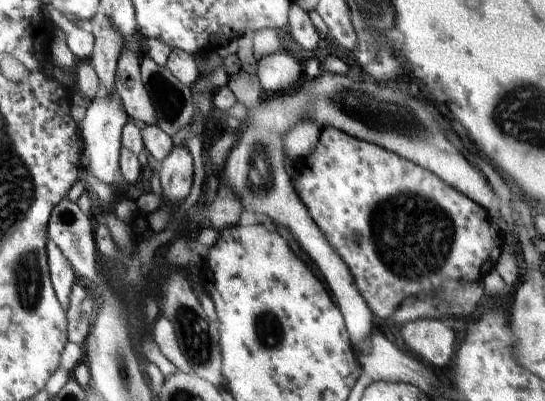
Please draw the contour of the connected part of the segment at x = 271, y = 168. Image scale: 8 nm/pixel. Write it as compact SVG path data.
M243 69L228 78L228 89L234 93L237 101L244 105L248 117L238 135L240 139L235 143L236 147L233 147L226 157L221 178L238 195L246 211L258 211L270 218L279 232L286 235L290 243L309 260L318 275L321 278L324 275L325 285L342 312L350 341L358 347L374 327L373 313L364 303L346 263L336 255L332 244L328 243L324 233L310 219L308 209L300 201L292 185L292 177L284 169L286 155L282 137L290 129L294 129L298 121L310 119L320 130L324 127L336 127L352 137L379 145L408 161L413 161L472 199L474 203L480 204L488 213L499 212L499 199L492 191L490 183L476 171L476 167L472 167L464 154L448 141L443 128L432 117L432 113L414 97L400 91L400 87L394 91L378 82L356 82L330 71L296 87L294 93L266 95L259 90L256 80L256 75L248 74Z

